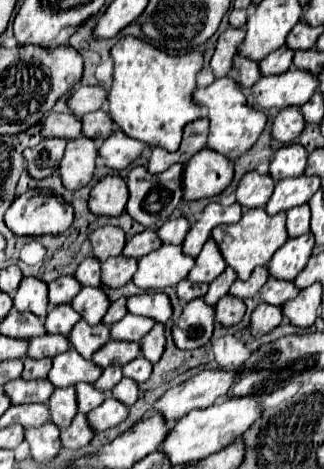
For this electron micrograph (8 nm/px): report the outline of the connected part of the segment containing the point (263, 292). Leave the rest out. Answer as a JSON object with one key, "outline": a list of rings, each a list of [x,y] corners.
{"outline":[[[268,278],[268,282],[258,292],[258,298],[272,306],[282,306],[284,302],[292,300],[294,296],[298,296],[298,288],[292,282],[284,282],[284,280],[276,280],[276,278]]]}

